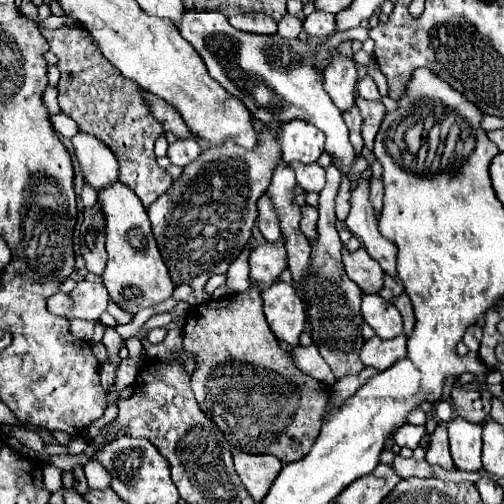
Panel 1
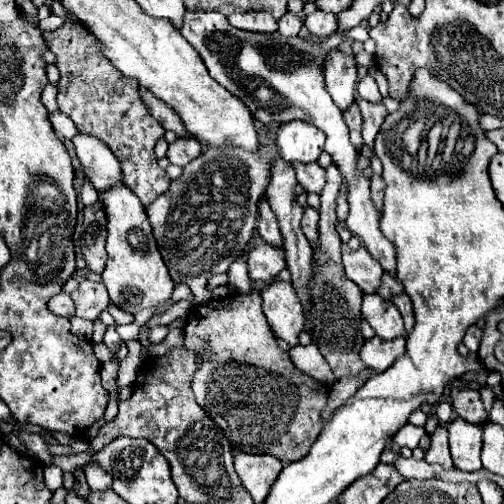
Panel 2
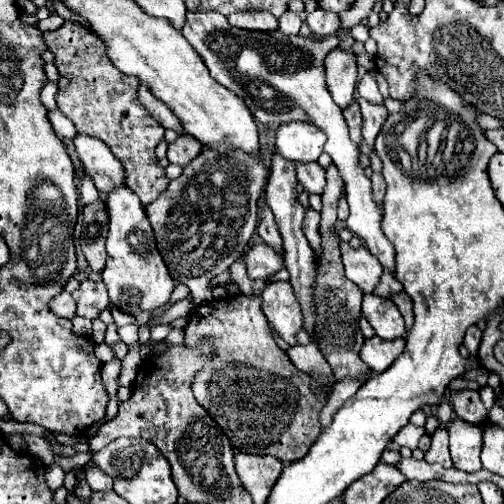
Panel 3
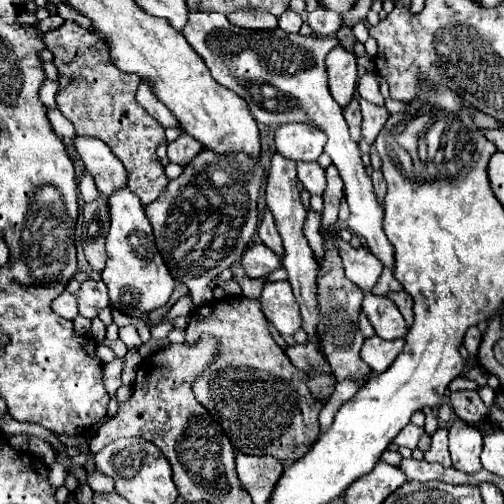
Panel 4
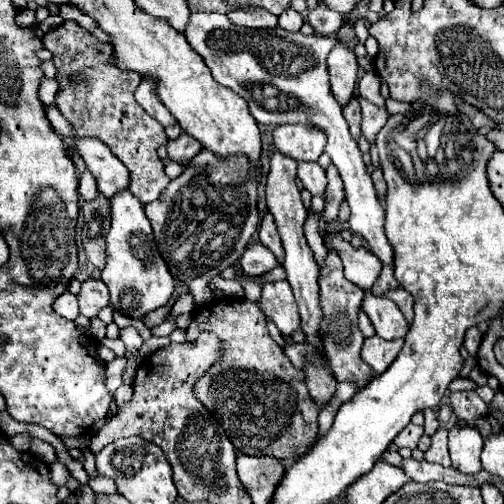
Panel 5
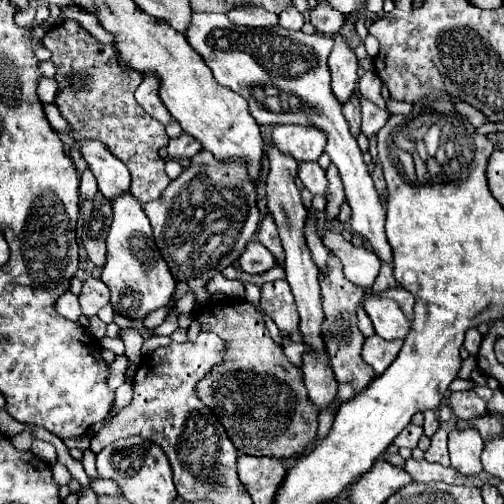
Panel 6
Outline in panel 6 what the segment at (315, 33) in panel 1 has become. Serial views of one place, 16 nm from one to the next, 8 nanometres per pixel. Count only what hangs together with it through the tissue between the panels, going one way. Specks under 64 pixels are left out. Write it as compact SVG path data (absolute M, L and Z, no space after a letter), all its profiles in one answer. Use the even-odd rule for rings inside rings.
M320 2L310 12L310 24L316 28L318 34L326 34L326 36L334 36L342 28L344 20L346 20L344 14L342 12L336 12L326 2Z

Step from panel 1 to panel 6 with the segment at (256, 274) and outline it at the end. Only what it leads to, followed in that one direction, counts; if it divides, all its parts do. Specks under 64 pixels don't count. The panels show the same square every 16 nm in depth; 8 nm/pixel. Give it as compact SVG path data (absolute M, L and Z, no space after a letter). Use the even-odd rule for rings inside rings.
M248 242L244 254L238 260L238 266L248 274L264 274L276 266L276 258L260 242Z

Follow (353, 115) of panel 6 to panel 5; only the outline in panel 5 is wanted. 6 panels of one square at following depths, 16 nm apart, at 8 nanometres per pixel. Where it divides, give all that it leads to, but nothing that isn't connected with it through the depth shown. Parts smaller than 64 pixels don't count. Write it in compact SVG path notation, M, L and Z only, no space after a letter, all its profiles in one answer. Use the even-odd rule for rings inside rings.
M352 98L352 100L342 108L342 112L344 112L346 122L350 124L352 138L358 140L358 138L360 138L360 122L362 122L362 118L360 118L360 104L358 104L358 98Z

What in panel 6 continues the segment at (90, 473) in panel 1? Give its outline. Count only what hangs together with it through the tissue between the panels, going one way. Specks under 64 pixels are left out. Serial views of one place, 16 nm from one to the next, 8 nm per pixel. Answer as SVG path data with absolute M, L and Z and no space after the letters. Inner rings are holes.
M96 478L96 480L90 480L90 486L96 494L120 494L120 490L116 488L116 482L114 480L108 480L108 478Z

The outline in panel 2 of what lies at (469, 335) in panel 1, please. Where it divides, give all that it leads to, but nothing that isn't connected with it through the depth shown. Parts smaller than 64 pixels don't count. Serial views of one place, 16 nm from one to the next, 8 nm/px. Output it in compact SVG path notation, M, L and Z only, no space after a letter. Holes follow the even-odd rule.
M472 324L472 326L466 330L466 336L464 336L462 342L466 344L466 348L468 348L470 352L478 352L480 338L482 338L482 330L480 330L476 324Z

